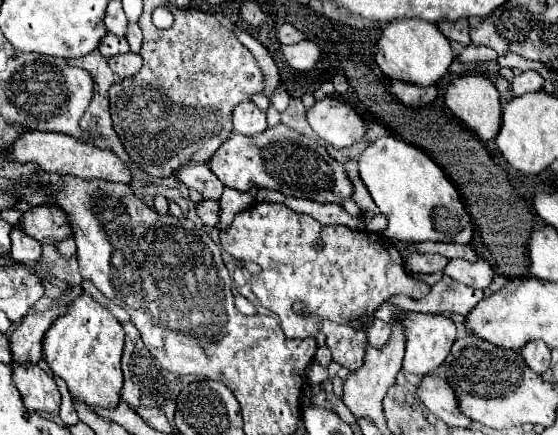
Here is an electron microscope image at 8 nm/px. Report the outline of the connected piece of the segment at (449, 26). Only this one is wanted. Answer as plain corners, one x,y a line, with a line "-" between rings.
458,19
454,23
442,21
438,23
440,31
450,39
450,41
458,41
462,45
470,45
470,37
468,37
468,19

